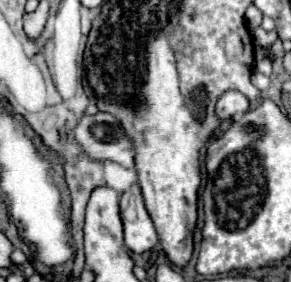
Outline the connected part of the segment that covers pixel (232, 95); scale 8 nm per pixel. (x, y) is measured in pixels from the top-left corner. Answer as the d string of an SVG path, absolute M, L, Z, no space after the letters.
M228 90L220 96L220 100L216 104L216 114L220 120L226 120L226 118L234 118L238 114L248 112L248 108L250 108L250 102L242 92Z

